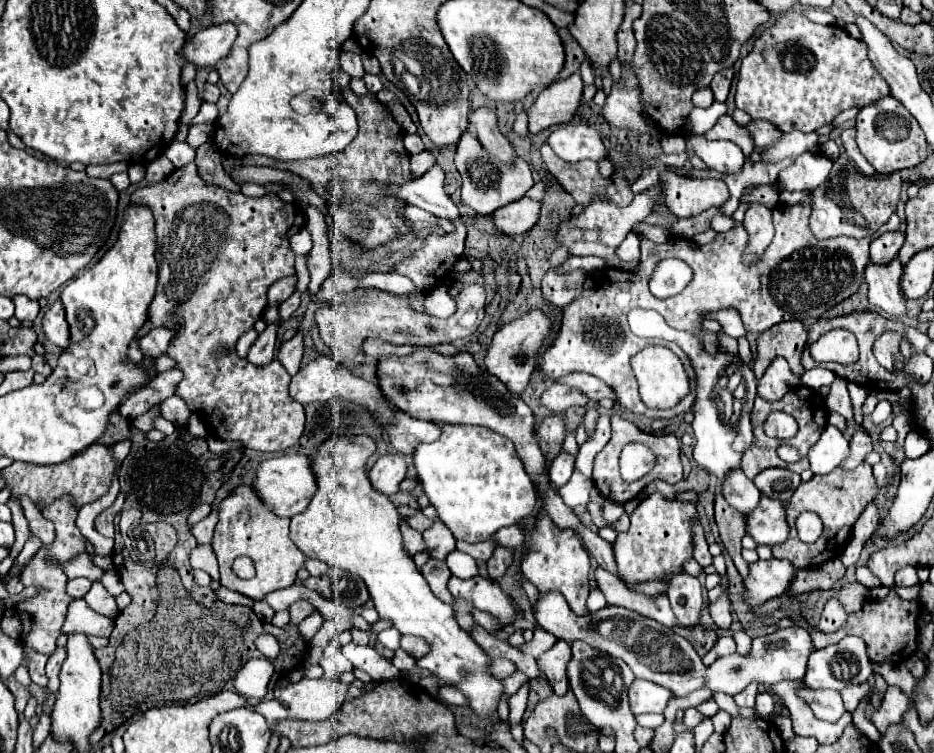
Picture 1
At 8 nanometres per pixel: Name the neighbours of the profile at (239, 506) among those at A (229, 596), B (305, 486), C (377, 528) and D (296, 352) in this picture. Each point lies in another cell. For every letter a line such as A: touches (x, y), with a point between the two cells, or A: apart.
A: touches (239, 593)
B: touches (265, 505)
C: touches (293, 543)
D: apart

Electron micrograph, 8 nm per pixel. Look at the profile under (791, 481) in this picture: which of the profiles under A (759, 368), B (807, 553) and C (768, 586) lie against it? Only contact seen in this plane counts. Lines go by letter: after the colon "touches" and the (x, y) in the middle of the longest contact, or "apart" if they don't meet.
A: apart
B: touches (793, 493)
C: apart

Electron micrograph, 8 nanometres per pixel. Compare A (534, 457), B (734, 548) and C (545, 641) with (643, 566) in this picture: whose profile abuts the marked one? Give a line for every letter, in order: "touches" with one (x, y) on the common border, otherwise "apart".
A: touches (615, 558)
B: apart
C: apart

